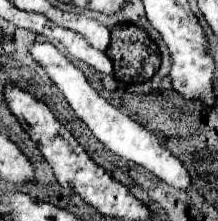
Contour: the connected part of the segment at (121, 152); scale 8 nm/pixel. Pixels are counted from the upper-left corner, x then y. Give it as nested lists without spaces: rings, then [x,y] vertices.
[[[35,42],[31,46],[29,54],[35,62],[39,62],[45,68],[49,78],[57,84],[57,88],[63,92],[63,96],[67,98],[67,102],[75,110],[75,114],[89,126],[89,130],[103,142],[105,148],[109,148],[111,152],[115,152],[117,156],[121,156],[129,162],[135,162],[135,164],[143,166],[145,170],[155,174],[159,180],[167,182],[169,186],[173,186],[177,190],[189,190],[191,188],[191,176],[189,176],[187,168],[181,164],[181,160],[175,158],[161,142],[157,142],[157,136],[153,132],[149,132],[147,128],[137,124],[133,118],[129,118],[127,114],[123,114],[121,110],[111,106],[103,96],[99,96],[89,86],[85,74],[77,66],[73,66],[53,44]]]

